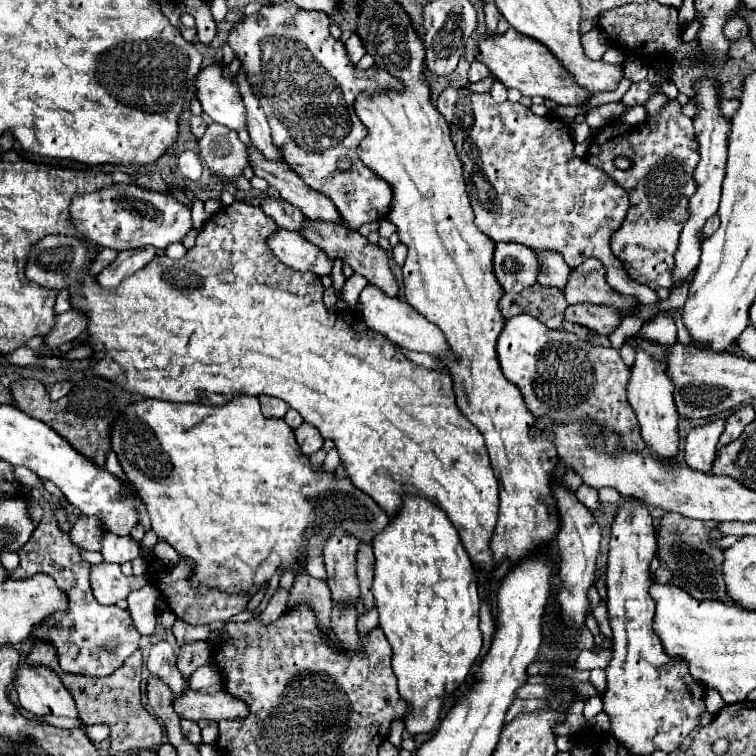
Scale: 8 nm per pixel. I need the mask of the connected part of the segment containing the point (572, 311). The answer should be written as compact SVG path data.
M571 304L565 310L565 320L573 324L581 324L597 334L613 334L621 324L619 312L613 306L603 304Z

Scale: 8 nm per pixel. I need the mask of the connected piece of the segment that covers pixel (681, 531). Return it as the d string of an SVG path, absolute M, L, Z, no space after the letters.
M665 514L661 520L661 530L657 534L657 544L659 544L659 554L667 562L671 574L679 588L689 592L697 600L727 600L725 596L725 582L721 574L721 564L723 564L723 552L717 546L711 546L709 542L713 538L723 538L723 534L717 530L717 522L703 522L703 520L693 520L685 518L681 514Z

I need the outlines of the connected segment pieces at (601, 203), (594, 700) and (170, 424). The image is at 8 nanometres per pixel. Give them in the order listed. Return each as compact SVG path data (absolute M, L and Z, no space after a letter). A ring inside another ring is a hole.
M467 88L443 90L437 98L437 110L449 124L451 140L463 164L463 178L467 194L475 212L477 228L495 242L517 242L533 250L555 248L569 266L579 266L587 258L601 260L607 272L607 284L625 296L635 296L643 306L659 302L655 290L635 282L623 264L613 256L609 240L623 224L629 210L629 194L601 168L591 166L573 152L571 128L553 112L547 116L535 116L519 102L497 104L489 94L471 94Z
M591 696L591 698L585 702L585 718L587 718L587 720L591 720L593 716L597 716L602 710L603 701L600 696Z
M239 394L235 398L231 398L231 402L223 404L223 406L205 406L205 404L175 404L175 402L163 402L163 400L141 400L141 402L133 402L129 404L113 422L111 426L111 450L117 454L119 464L123 468L123 472L127 474L129 482L135 486L139 498L143 500L143 504L147 506L149 518L151 518L151 526L157 532L159 538L167 540L181 556L193 558L195 560L195 574L193 574L193 586L215 586L223 592L245 592L249 596L253 596L259 586L263 586L265 582L271 580L271 576L275 574L277 568L293 568L297 574L297 566L299 566L299 546L303 544L303 530L305 526L313 524L313 526L323 526L325 532L323 534L313 534L309 544L307 544L307 574L315 576L315 578L325 578L325 566L323 566L323 542L329 536L331 528L335 526L343 526L349 534L355 534L361 542L371 544L373 536L383 530L383 526L387 526L389 516L361 490L357 490L355 486L351 486L351 482L347 482L347 478L337 480L331 474L323 474L323 468L311 468L307 464L307 460L301 458L299 454L299 446L295 442L295 434L289 426L285 426L283 420L275 420L275 418L265 418L261 414L259 408L259 400L255 396L247 396L247 394Z

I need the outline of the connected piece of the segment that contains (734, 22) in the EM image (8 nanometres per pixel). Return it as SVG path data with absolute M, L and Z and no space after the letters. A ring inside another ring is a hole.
M731 16L731 18L727 18L727 24L723 26L723 34L729 40L743 38L743 36L747 36L747 24L743 24L743 18L739 18L739 16Z

